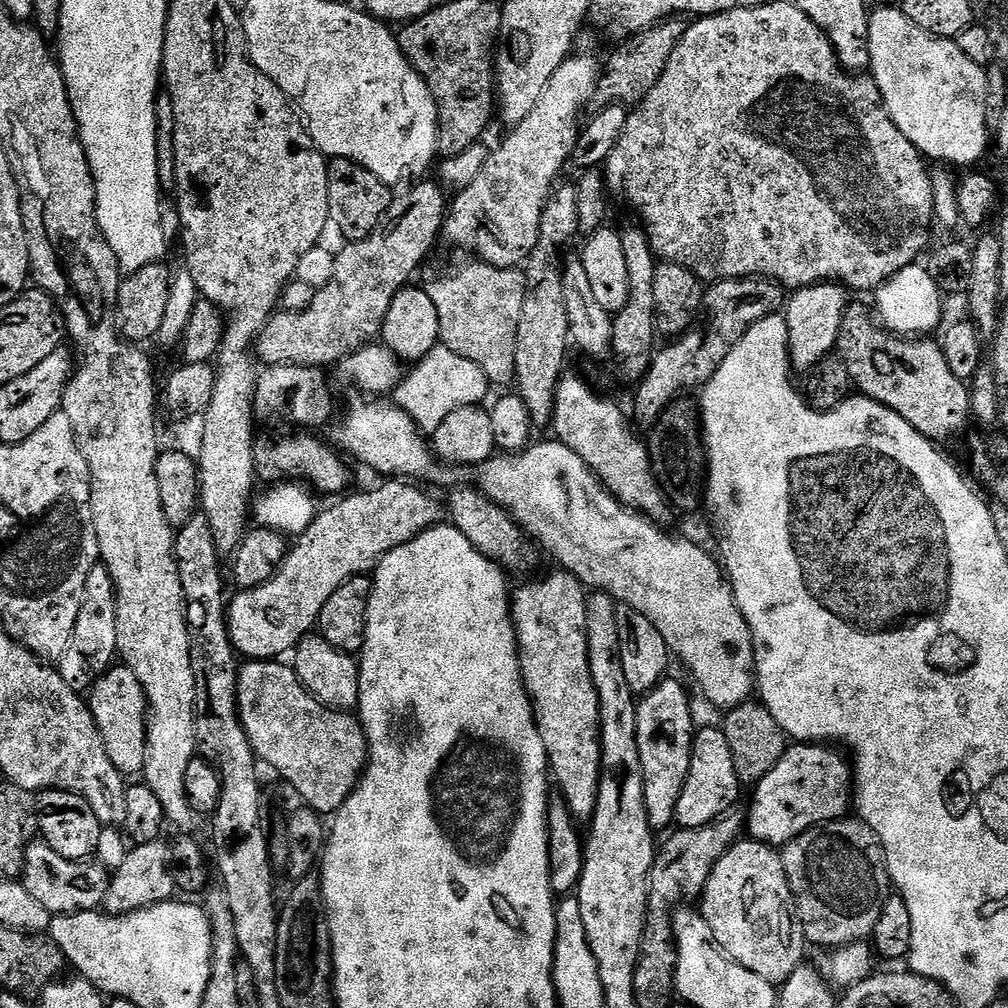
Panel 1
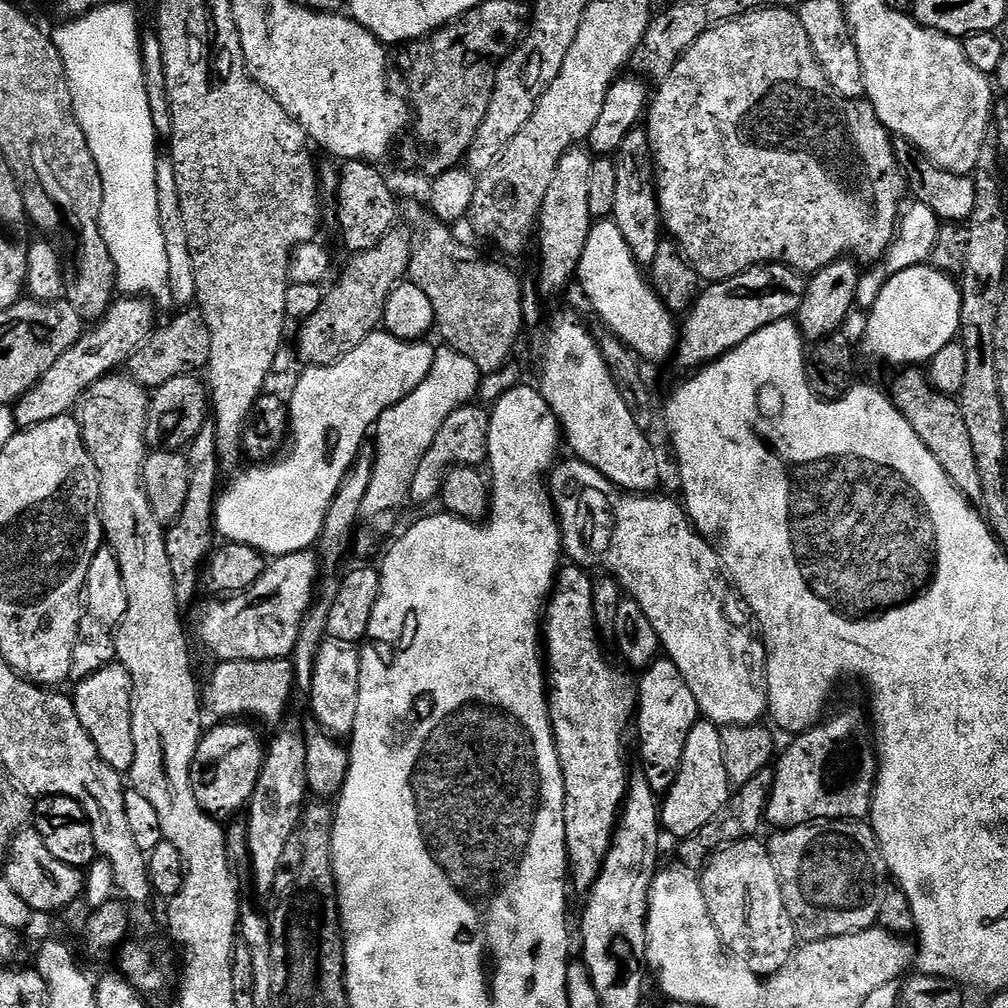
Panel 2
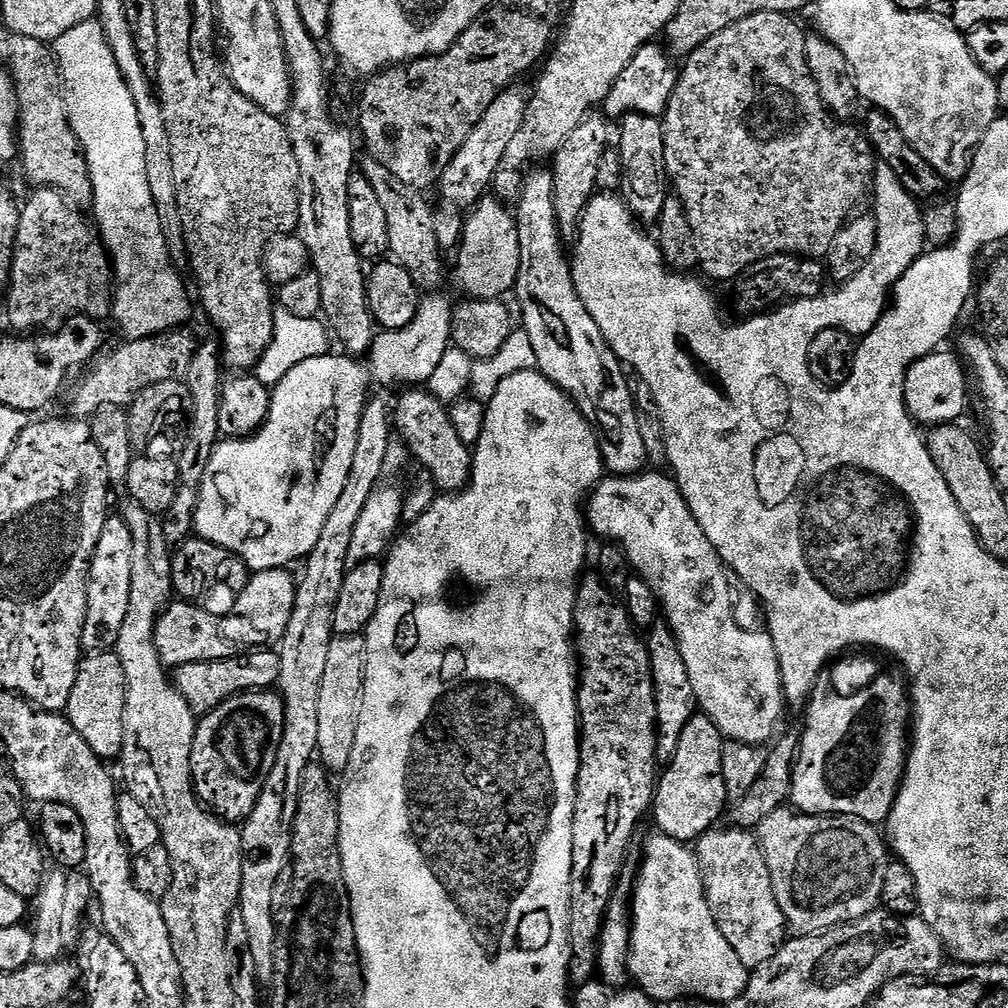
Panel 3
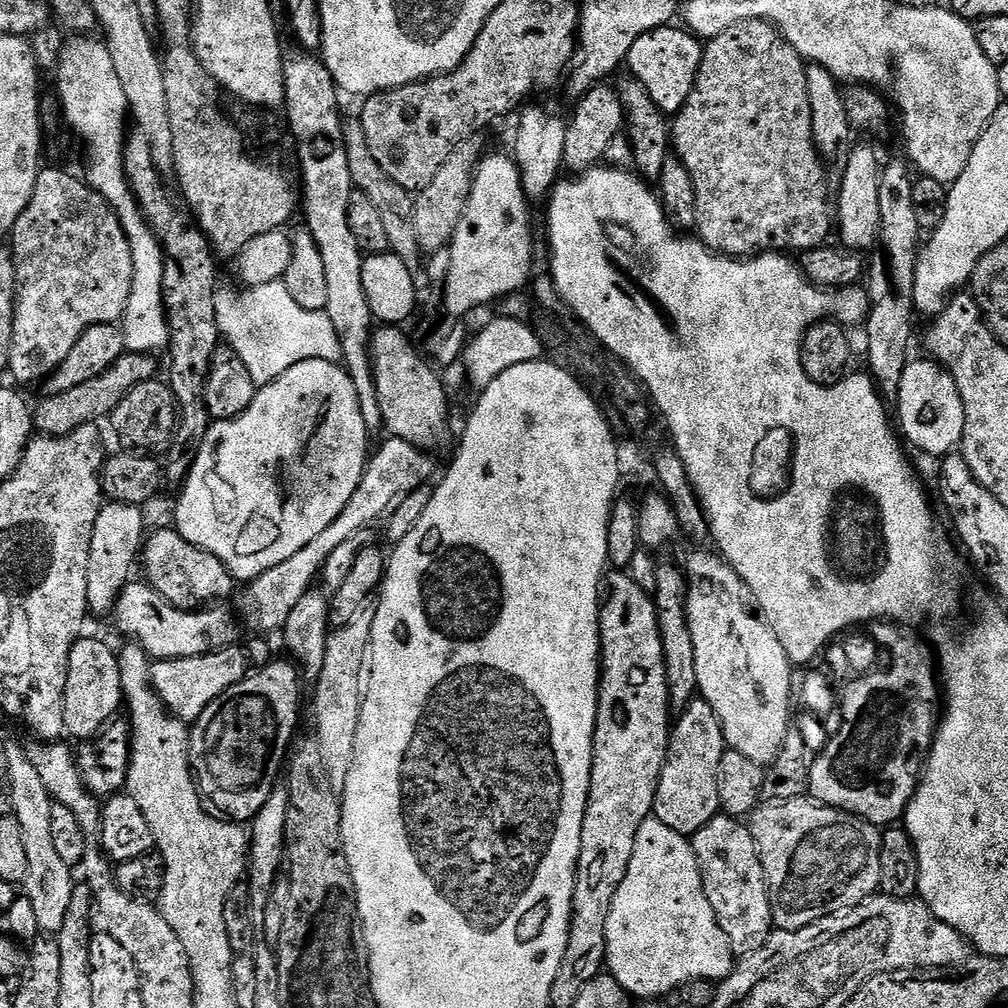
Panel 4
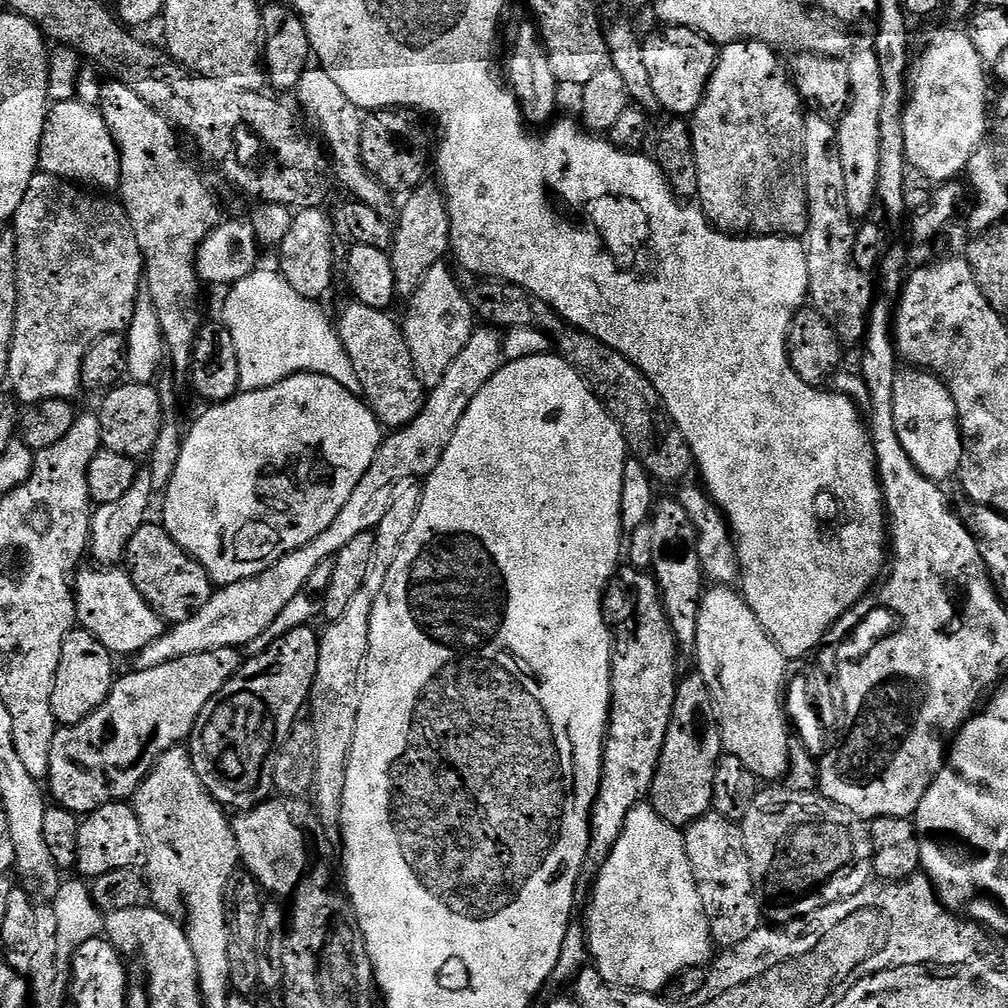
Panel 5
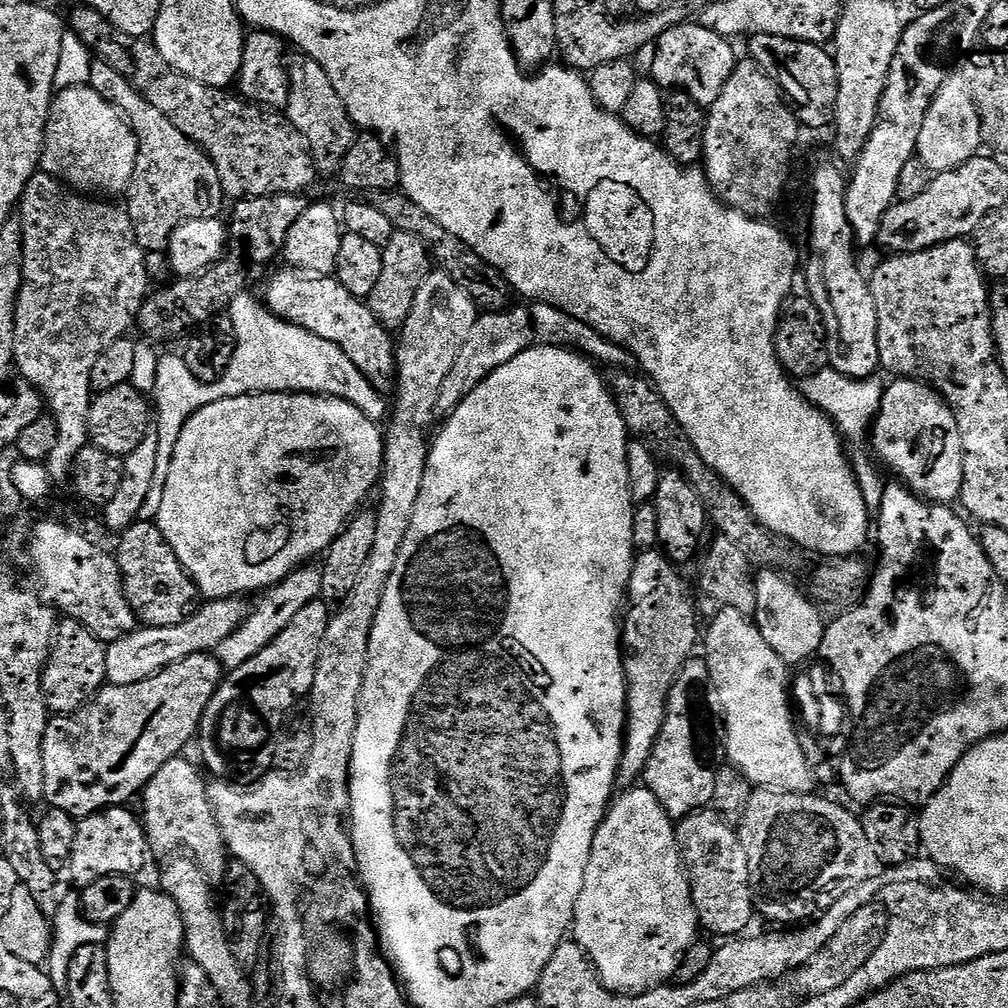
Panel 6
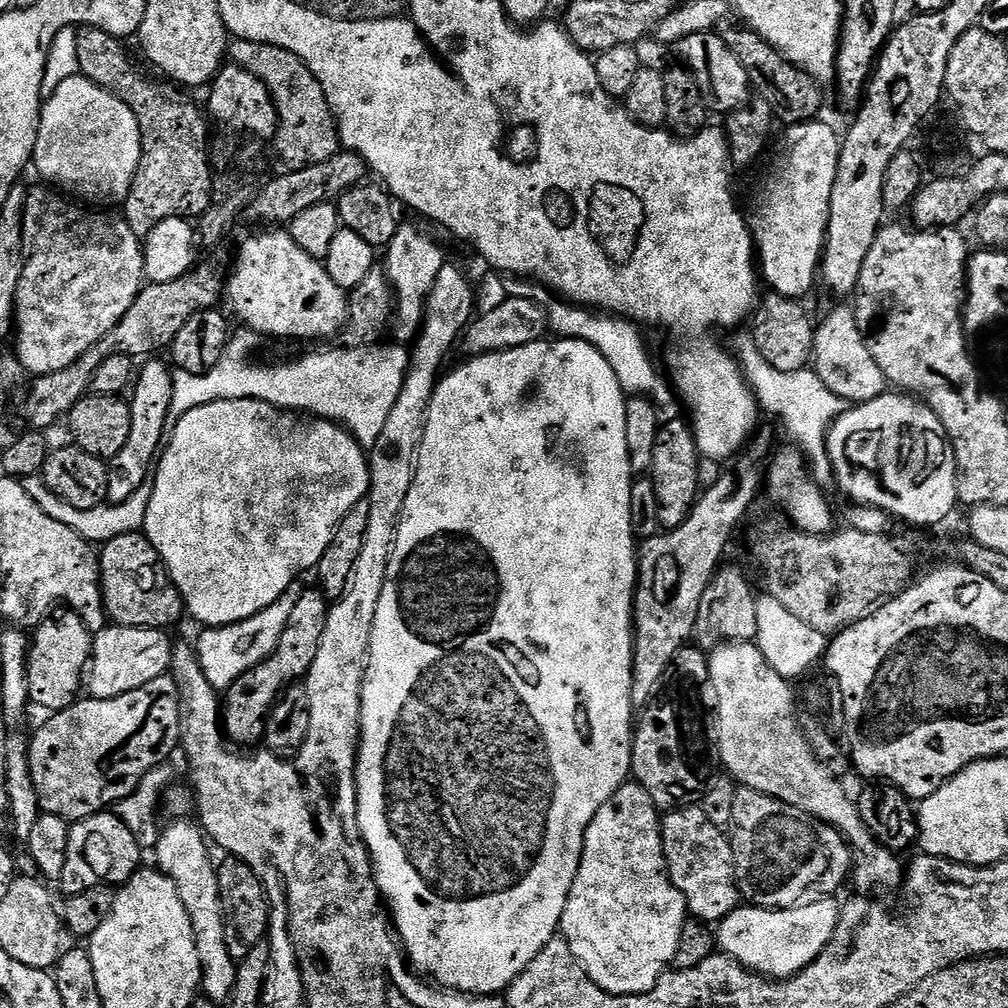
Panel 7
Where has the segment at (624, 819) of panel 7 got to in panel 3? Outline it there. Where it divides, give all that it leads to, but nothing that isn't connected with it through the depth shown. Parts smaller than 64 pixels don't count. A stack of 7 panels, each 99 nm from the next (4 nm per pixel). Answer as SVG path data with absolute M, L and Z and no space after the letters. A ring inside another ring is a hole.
M656 834L644 848L644 865L634 884L630 911L632 937L628 951L628 974L635 987L651 996L653 1001L699 998L709 1002L727 1002L744 993L750 969L740 961L734 946L726 942L722 930L718 930L714 922L708 896L704 893L704 879L700 877L700 861L696 859L691 847L669 836Z

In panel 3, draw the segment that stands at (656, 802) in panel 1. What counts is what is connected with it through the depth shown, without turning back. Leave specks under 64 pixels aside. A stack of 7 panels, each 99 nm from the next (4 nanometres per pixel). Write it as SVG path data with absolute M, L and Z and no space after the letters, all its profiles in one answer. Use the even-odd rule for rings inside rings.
M657 622L647 629L646 643L652 659L656 691L656 758L657 761L667 762L674 758L674 750L678 750L678 738L682 738L686 722L697 715L698 705L694 686L690 684L690 670L686 670L686 658L682 658L678 638L667 623Z

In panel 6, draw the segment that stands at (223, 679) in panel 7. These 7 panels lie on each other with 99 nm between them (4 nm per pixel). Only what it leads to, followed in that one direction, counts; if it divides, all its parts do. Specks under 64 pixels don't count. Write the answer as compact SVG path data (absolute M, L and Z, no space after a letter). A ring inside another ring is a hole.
M301 566L293 570L285 580L279 584L272 585L267 589L264 601L260 605L253 607L248 613L248 617L216 648L214 653L217 660L225 669L231 670L242 666L242 662L250 662L258 650L266 650L282 630L286 630L286 625L298 615L305 606L310 606L310 602L320 599L322 590L322 574L320 568L314 566Z

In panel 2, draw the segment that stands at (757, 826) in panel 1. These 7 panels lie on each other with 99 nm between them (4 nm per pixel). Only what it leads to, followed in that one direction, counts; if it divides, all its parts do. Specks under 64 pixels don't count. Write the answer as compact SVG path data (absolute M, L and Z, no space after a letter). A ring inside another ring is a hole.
M848 708L829 724L821 722L793 740L774 764L776 781L768 800L767 823L783 830L821 820L864 820L872 811L878 771L874 728L865 709Z

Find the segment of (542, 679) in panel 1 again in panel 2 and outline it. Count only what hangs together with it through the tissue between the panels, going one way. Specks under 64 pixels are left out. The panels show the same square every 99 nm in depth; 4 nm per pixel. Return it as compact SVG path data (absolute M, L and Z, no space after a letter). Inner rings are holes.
M565 563L560 571L556 573L556 582L552 585L552 595L546 601L546 611L542 616L542 640L546 645L546 679L548 681L548 713L552 719L552 729L556 738L556 749L562 762L562 778L564 779L564 821L566 822L566 846L568 847L568 863L570 865L570 880L580 894L587 894L592 888L593 882L598 878L598 874L604 865L606 854L612 845L612 836L616 833L616 821L620 819L620 809L624 807L624 795L628 793L628 748L624 745L624 735L629 735L630 725L633 723L638 703L638 684L635 679L631 680L627 676L627 671L619 672L614 665L608 661L608 656L604 653L604 648L600 645L601 633L596 627L596 615L592 607L594 598L592 597L593 577L589 569L581 568L578 564Z

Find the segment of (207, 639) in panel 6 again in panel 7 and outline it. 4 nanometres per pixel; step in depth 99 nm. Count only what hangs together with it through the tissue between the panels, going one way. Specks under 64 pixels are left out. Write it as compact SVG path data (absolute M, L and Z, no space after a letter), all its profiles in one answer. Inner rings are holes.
M106 626L95 633L92 641L92 658L86 669L86 692L89 697L105 700L118 698L130 690L138 690L138 686L146 686L146 682L154 682L154 678L165 675L172 667L173 641L168 641L167 631L158 628L122 628Z

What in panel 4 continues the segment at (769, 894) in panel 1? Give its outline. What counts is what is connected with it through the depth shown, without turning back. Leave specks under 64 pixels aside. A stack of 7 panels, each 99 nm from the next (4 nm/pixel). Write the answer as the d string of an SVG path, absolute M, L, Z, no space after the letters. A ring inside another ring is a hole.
M718 814L690 839L706 898L710 898L710 906L714 906L718 926L722 926L722 934L726 934L733 953L747 954L761 948L774 925L766 878L751 827L743 819Z

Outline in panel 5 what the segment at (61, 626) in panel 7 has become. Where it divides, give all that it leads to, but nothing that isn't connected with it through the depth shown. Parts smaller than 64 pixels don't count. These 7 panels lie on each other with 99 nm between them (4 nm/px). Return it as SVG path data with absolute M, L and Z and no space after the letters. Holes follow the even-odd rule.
M77 626L70 634L66 634L62 642L62 658L58 658L54 690L50 694L50 706L57 725L82 722L82 718L94 714L94 710L106 702L114 683L112 663L112 652L106 650L106 646L102 646L102 642L98 642L98 638L94 638L94 634L85 628Z

